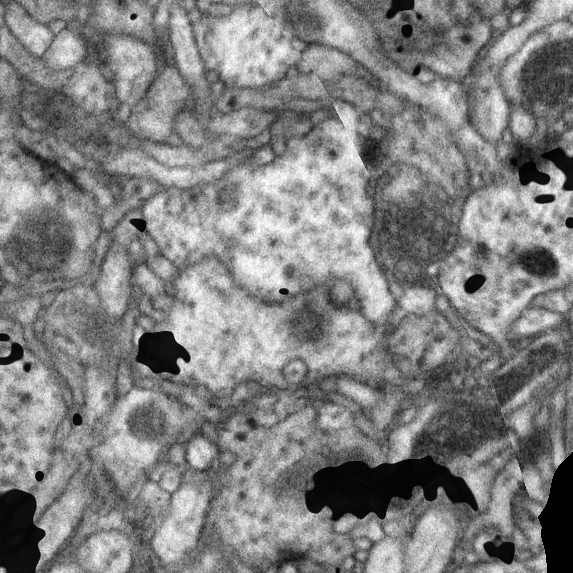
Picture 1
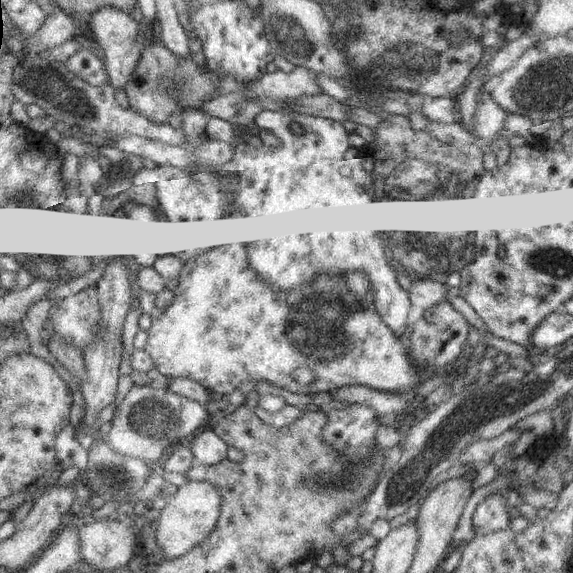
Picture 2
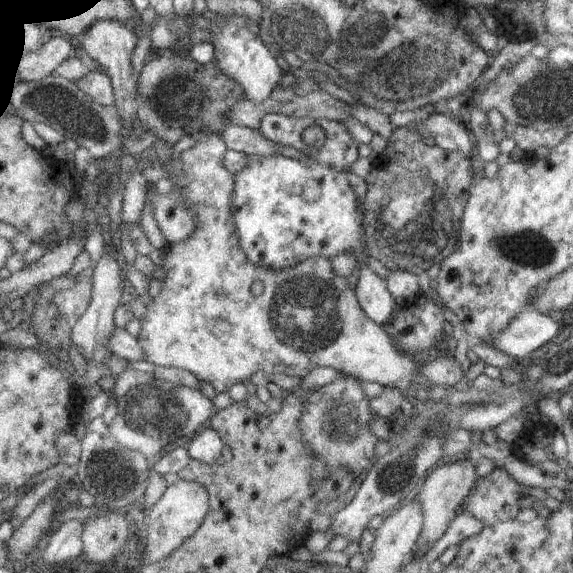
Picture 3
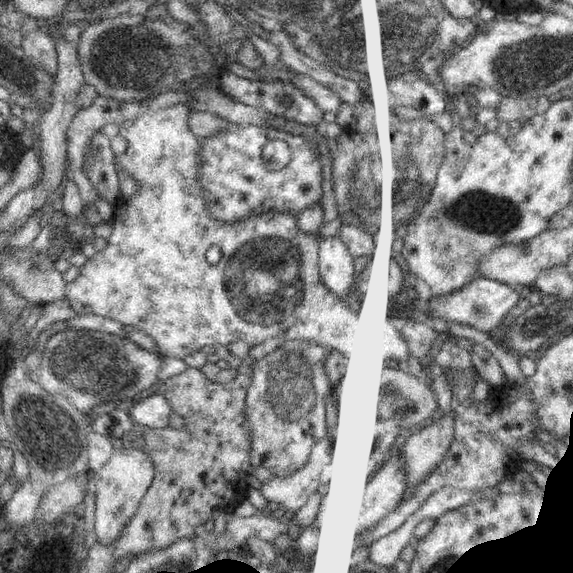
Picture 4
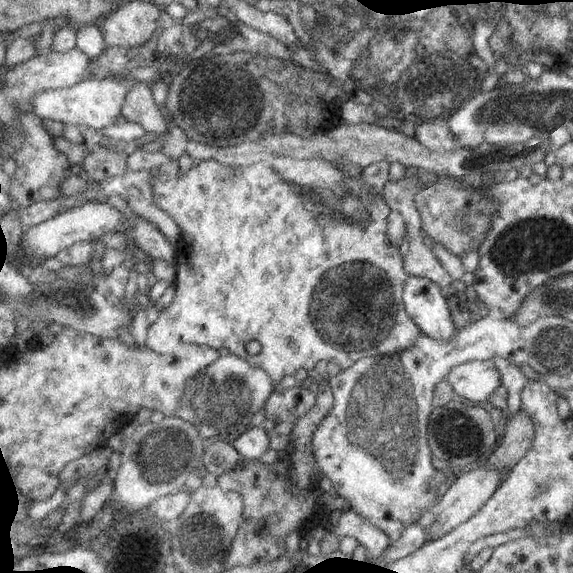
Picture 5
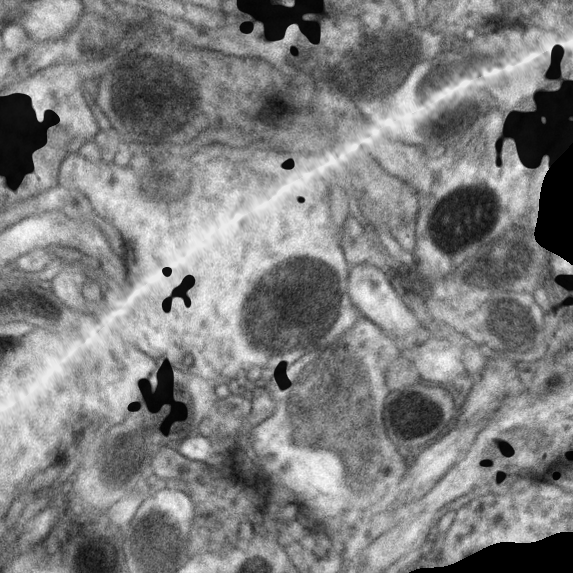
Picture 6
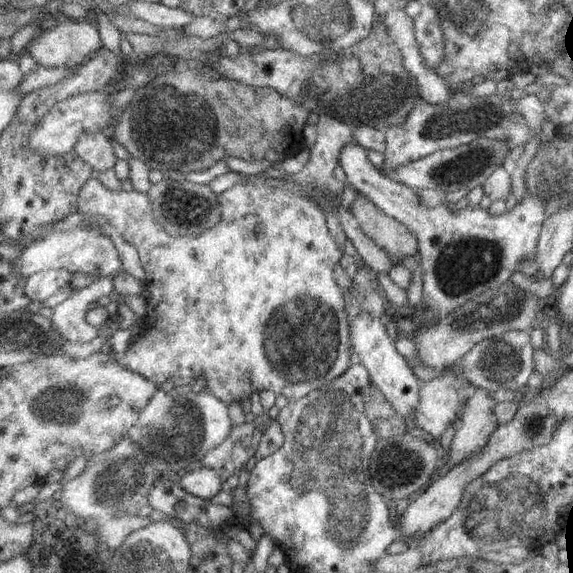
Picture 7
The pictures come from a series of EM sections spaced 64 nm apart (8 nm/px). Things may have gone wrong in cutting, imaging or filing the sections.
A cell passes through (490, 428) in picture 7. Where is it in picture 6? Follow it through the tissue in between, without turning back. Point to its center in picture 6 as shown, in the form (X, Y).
(485, 399)

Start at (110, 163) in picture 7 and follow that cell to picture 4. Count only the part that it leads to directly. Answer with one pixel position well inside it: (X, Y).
(38, 45)

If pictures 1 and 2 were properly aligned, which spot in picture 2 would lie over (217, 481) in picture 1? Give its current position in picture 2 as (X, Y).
(229, 475)

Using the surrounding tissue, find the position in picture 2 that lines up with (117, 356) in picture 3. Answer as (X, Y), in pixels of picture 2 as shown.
(124, 364)

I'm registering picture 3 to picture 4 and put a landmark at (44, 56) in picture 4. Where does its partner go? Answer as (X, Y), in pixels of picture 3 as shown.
(108, 98)

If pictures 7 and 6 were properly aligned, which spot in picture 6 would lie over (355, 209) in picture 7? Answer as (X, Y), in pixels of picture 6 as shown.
(359, 170)

